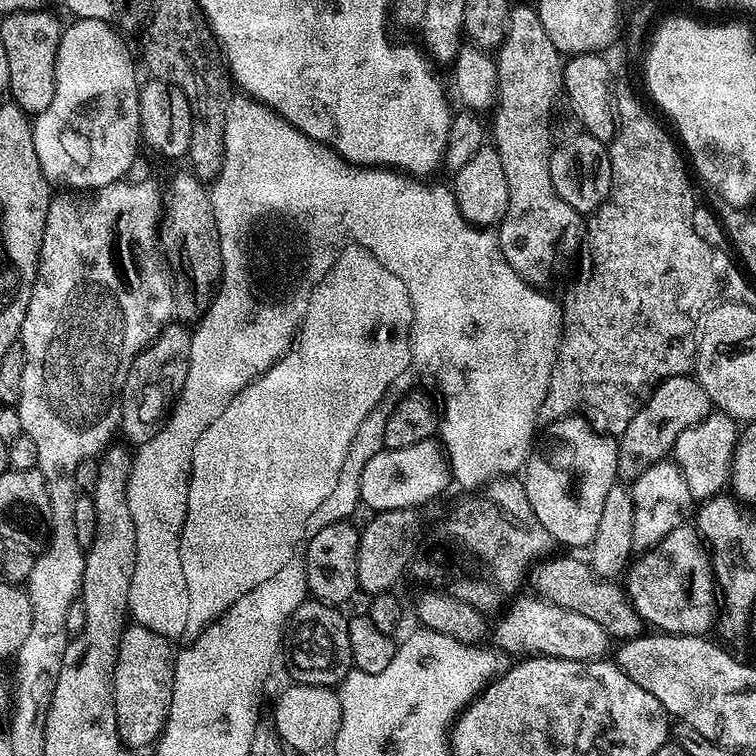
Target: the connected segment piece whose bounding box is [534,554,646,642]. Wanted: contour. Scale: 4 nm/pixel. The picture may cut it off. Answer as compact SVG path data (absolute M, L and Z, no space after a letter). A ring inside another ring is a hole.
M553 555L543 562L535 565L534 580L536 576L536 588L541 597L551 604L572 610L583 617L589 617L598 622L602 629L606 630L612 638L623 642L633 640L635 636L645 631L646 623L643 617L636 612L636 607L626 599L626 592L612 580L601 580L592 571L587 563L575 560L575 555Z

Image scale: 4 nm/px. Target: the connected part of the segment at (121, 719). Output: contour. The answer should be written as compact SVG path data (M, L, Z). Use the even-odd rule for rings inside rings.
M135 622L125 627L118 658L112 675L112 693L116 703L116 725L120 739L132 748L144 748L159 741L164 722L172 705L172 679L174 678L174 648L164 636L154 634L146 626Z

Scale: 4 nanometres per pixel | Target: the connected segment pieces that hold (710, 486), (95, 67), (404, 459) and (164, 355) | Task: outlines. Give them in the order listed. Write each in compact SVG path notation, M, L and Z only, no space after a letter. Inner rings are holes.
M719 410L709 412L704 420L699 420L678 435L671 455L682 472L682 478L686 478L686 486L690 486L693 501L710 500L725 491L732 475L732 454L736 449L737 439L737 421Z
M76 18L71 22L73 24L69 28L67 25L60 33L60 41L56 51L56 85L54 86L54 96L50 98L50 106L46 106L46 110L35 117L32 124L32 137L34 138L34 150L38 150L40 169L45 178L47 178L49 185L64 184L60 186L68 190L91 190L93 188L101 188L107 184L114 184L117 180L125 179L130 170L130 162L134 162L134 158L138 155L139 148L136 147L141 147L142 144L142 137L140 135L141 81L139 79L136 80L136 64L132 61L131 50L124 45L123 38L125 39L125 37L109 21Z
M435 439L424 440L406 446L404 449L384 448L374 454L362 470L359 501L368 504L376 513L416 510L419 504L428 504L435 496L440 496L448 488L448 480L453 479L452 469L445 455L445 449Z
M173 322L165 326L150 344L141 350L130 366L130 374L124 383L124 391L119 393L120 426L119 431L132 446L150 442L154 434L168 419L176 397L180 395L186 382L190 366L190 342L192 332L185 325ZM132 443L132 444L131 444Z

